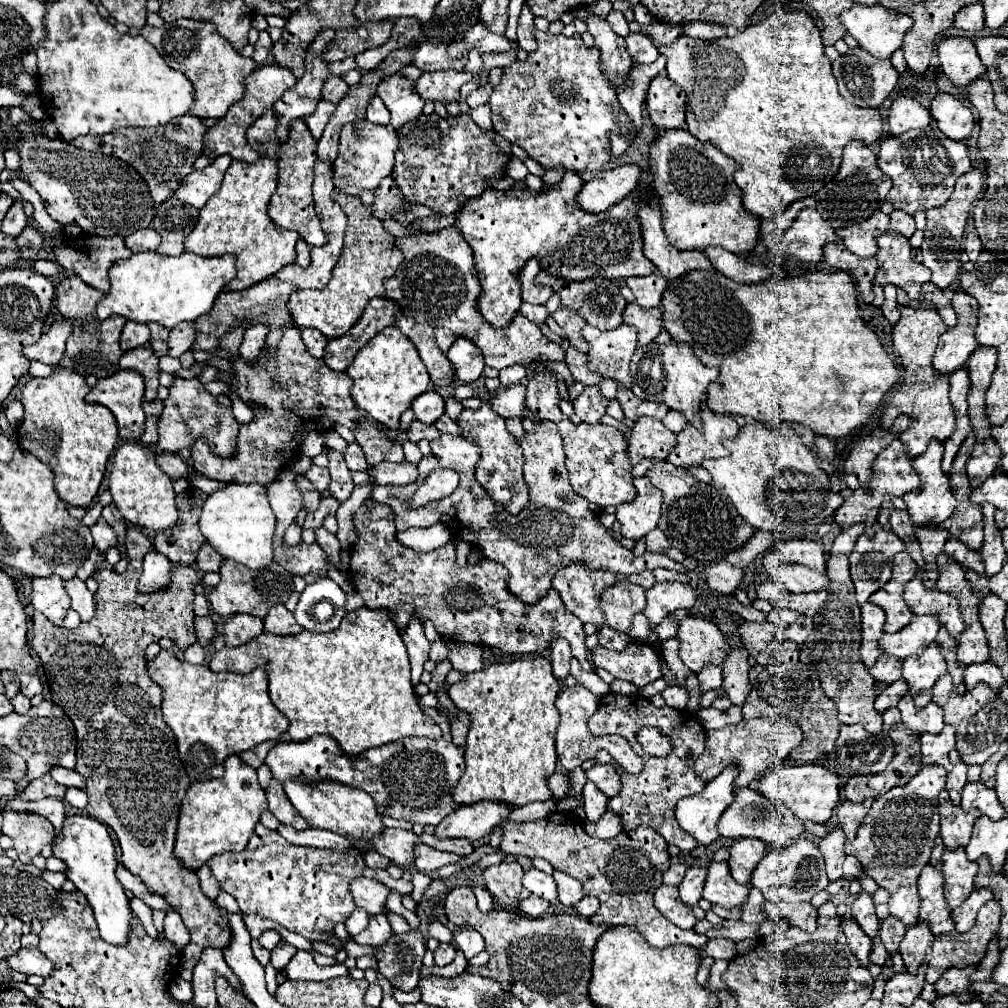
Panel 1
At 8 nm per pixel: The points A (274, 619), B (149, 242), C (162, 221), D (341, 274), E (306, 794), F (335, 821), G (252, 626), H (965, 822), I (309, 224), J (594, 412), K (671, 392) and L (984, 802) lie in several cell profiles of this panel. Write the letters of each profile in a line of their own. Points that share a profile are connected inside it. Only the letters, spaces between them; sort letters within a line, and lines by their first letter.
A
B
C
D
E F
G
H
I
J
K
L

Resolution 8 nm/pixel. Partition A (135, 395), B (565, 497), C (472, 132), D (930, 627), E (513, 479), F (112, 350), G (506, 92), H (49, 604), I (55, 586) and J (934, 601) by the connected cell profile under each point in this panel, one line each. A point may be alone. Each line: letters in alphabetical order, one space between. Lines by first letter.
A
B
C
D
E
F
G
H I
J

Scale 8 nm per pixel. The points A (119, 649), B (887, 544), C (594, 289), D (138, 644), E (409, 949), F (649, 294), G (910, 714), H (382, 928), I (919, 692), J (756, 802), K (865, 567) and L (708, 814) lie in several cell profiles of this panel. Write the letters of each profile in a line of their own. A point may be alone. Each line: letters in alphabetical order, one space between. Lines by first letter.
A D
B K
C
E
F
G
H
I
J
L

